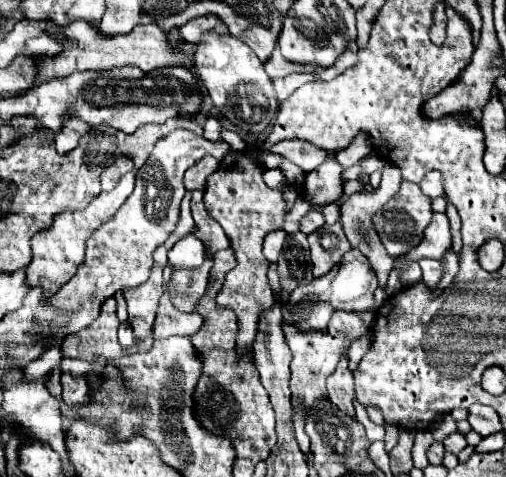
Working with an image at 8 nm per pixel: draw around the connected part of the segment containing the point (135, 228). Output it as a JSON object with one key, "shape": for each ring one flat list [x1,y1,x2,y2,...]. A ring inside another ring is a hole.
{"shape":[[177,129,155,143,151,157,137,169,135,191,123,203,119,213,91,235,83,265,51,299,53,305,67,311,67,333,80,331,97,319,101,303,115,291,137,287,147,281,153,267,153,251,166,241,179,217,179,205,185,195,183,173,205,153,223,159,227,151,227,143,211,143,189,129]]}

